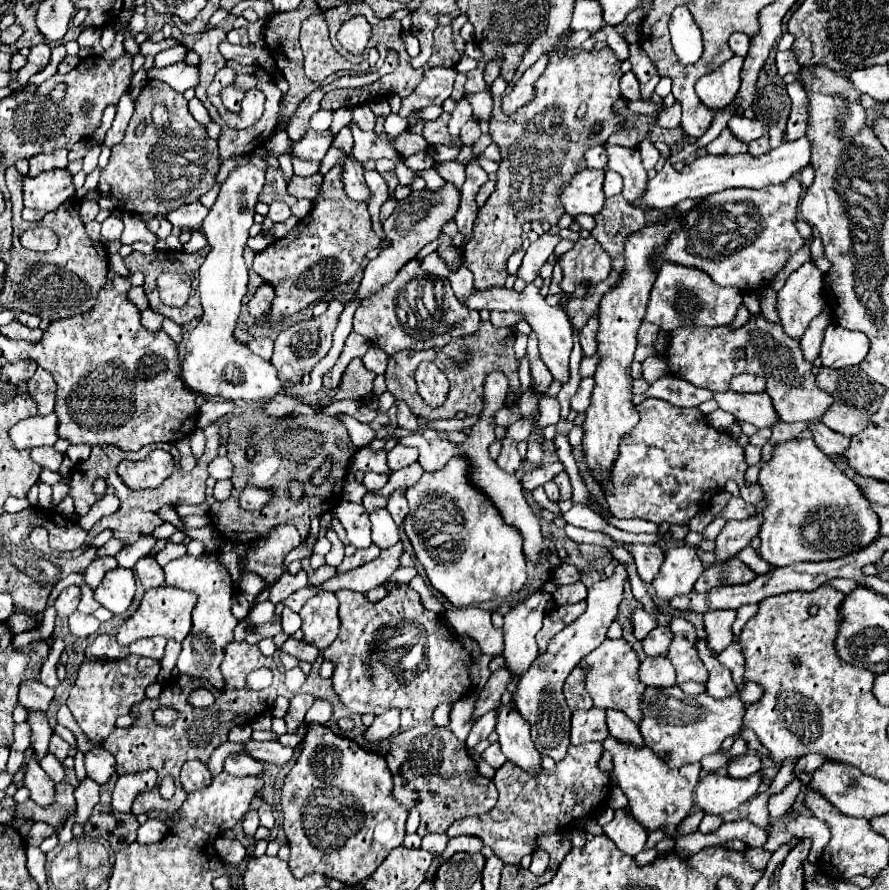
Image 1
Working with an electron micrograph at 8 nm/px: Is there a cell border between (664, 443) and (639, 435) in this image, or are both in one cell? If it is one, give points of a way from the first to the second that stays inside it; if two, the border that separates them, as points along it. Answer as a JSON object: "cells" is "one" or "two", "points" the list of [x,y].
{"cells":"one","points":[[652,434]]}

